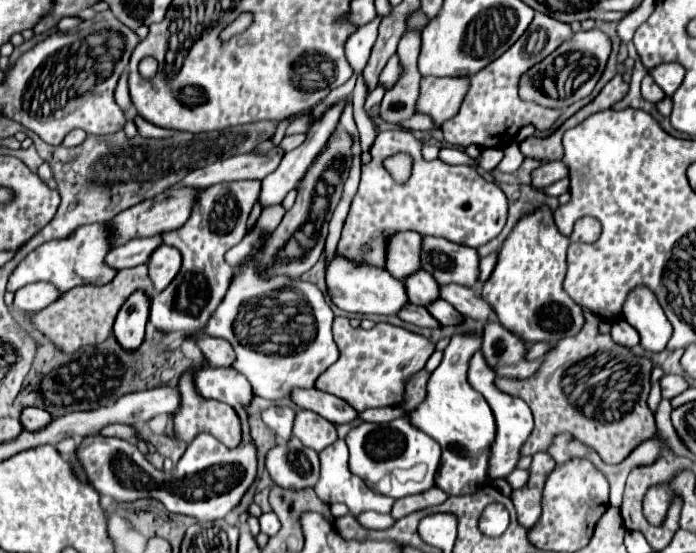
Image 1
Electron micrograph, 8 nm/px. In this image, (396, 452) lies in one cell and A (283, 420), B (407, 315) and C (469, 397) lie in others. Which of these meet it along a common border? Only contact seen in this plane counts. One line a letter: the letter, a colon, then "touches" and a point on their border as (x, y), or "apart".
A: apart
B: apart
C: touches (433, 439)

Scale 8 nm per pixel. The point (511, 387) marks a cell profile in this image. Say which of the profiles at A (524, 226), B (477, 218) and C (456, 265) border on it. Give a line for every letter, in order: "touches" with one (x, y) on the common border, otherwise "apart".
A: touches (577, 332)
B: apart
C: apart

